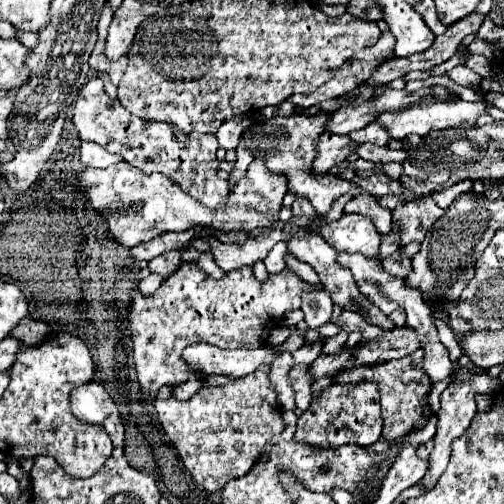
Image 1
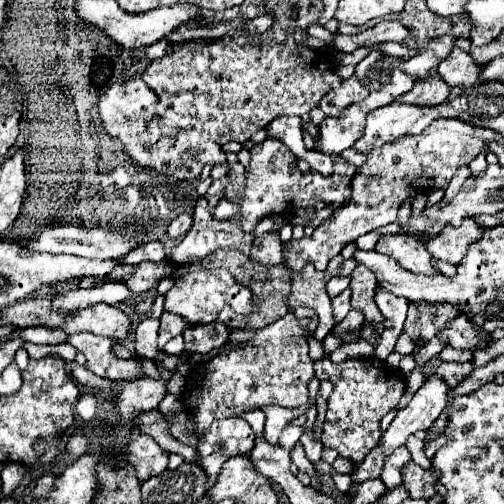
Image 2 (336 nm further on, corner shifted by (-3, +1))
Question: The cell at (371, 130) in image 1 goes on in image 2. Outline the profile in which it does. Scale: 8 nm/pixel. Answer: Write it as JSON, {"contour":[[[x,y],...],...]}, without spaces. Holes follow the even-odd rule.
{"contour":[[[424,77],[416,81],[410,93],[404,93],[398,101],[406,101],[412,105],[422,105],[422,107],[432,107],[438,103],[444,103],[450,93],[450,87],[440,79],[440,77]]]}

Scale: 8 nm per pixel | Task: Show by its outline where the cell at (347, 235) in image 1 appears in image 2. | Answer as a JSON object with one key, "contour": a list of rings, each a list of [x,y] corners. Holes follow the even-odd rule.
{"contour":[[[456,317],[452,321],[448,321],[440,331],[438,337],[446,343],[452,345],[456,349],[474,349],[486,343],[486,339],[478,337],[478,329],[472,325],[472,321],[468,317]]]}

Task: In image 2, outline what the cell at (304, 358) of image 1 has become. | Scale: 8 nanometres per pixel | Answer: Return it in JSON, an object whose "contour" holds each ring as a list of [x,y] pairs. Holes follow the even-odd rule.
{"contour":[[[350,289],[342,291],[338,297],[332,299],[332,309],[334,309],[334,321],[340,323],[350,311]]]}

